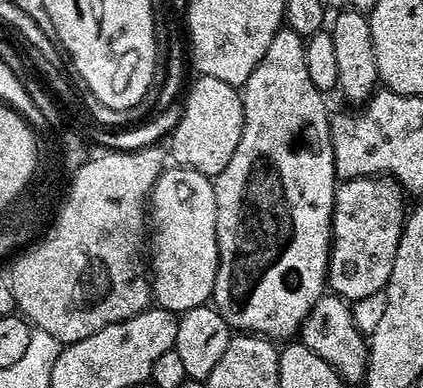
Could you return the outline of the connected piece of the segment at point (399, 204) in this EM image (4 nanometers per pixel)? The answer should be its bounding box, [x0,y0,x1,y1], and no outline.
[327,177,407,301]

